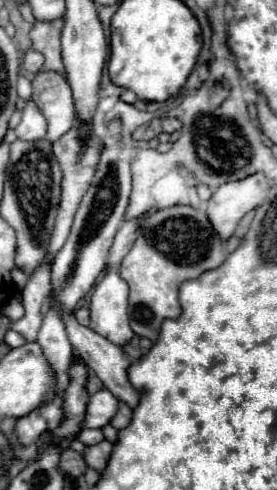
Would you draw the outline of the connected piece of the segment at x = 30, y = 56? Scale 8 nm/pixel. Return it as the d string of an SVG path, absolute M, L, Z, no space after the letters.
M26 49L24 51L24 69L26 71L30 71L30 73L38 73L40 69L42 69L42 65L44 65L44 55L42 53L38 53L38 51L34 51L34 49Z

